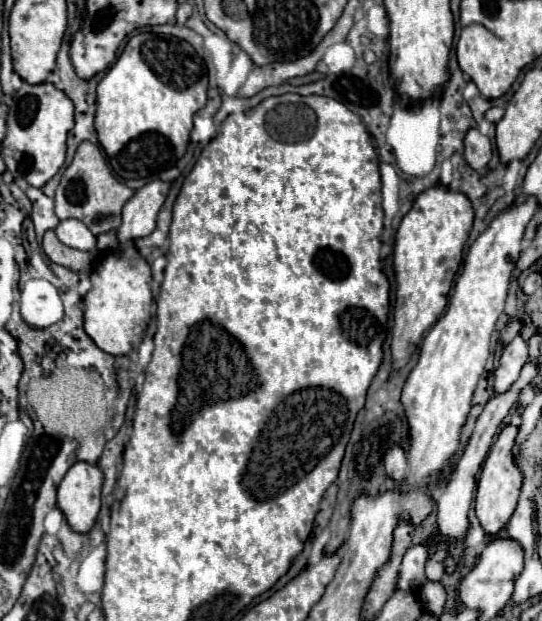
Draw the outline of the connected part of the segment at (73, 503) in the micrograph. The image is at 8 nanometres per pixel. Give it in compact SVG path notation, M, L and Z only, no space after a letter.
M75 463L67 475L63 477L59 489L57 489L57 507L67 519L67 525L77 533L89 533L95 525L97 513L101 509L101 485L103 485L103 473L97 465L89 463Z

